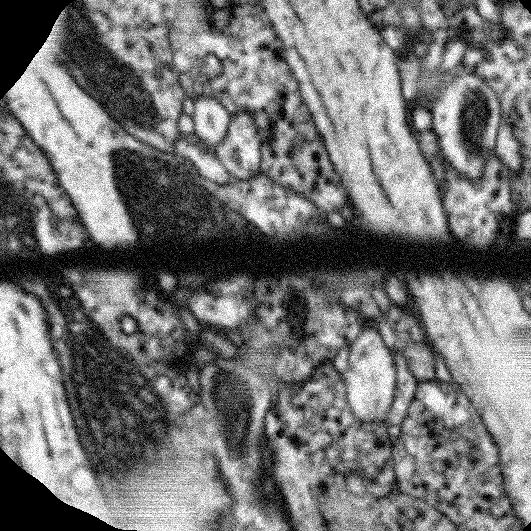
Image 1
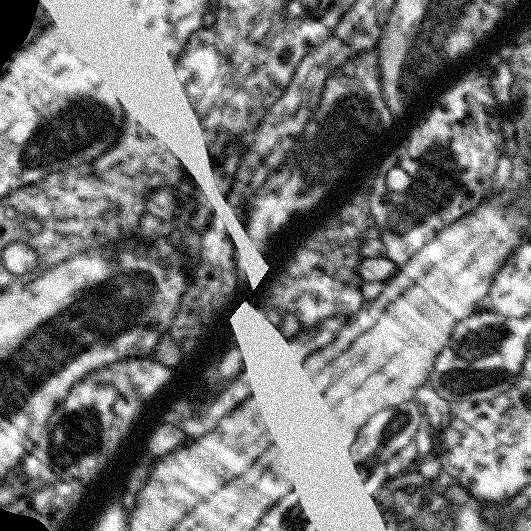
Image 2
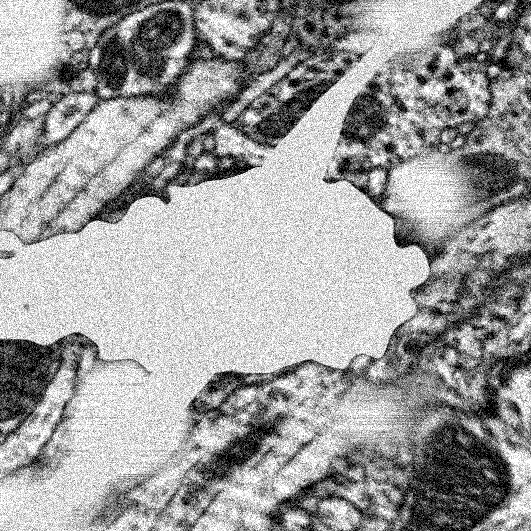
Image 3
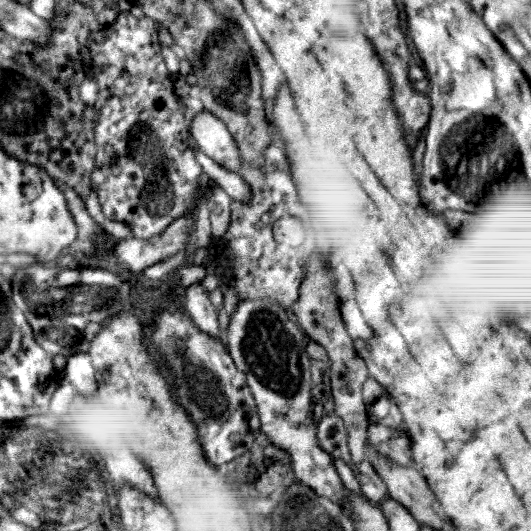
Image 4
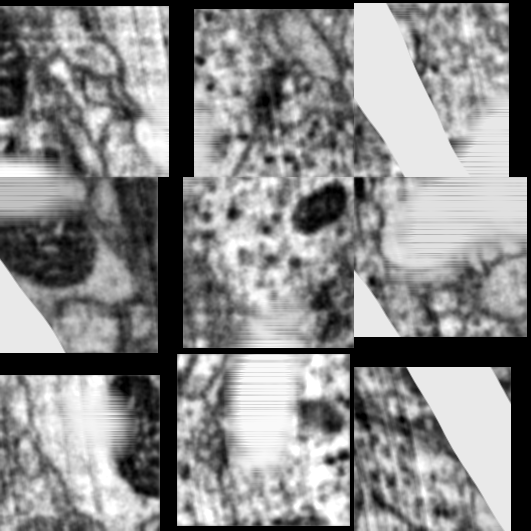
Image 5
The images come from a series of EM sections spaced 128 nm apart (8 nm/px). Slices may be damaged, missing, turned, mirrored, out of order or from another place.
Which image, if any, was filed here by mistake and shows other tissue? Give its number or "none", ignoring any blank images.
5

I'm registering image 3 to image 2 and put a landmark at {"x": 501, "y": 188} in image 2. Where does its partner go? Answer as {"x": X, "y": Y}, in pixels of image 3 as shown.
{"x": 318, "y": 42}

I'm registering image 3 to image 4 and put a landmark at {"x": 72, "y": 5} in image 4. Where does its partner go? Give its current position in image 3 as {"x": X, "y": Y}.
{"x": 476, "y": 20}

